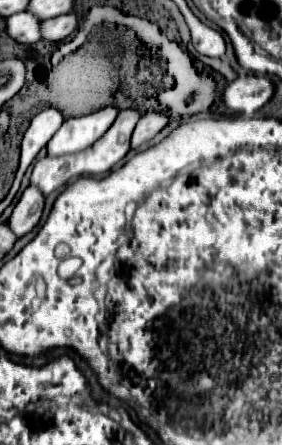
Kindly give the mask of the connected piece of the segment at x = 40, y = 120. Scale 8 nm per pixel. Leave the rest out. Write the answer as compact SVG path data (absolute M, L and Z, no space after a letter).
M48 108L48 112L40 112L32 118L24 140L22 140L22 156L20 156L20 166L18 166L18 174L16 174L16 184L18 180L22 180L26 168L32 164L32 160L36 158L36 154L48 144L48 140L58 132L58 128L62 126L64 118L56 108Z

